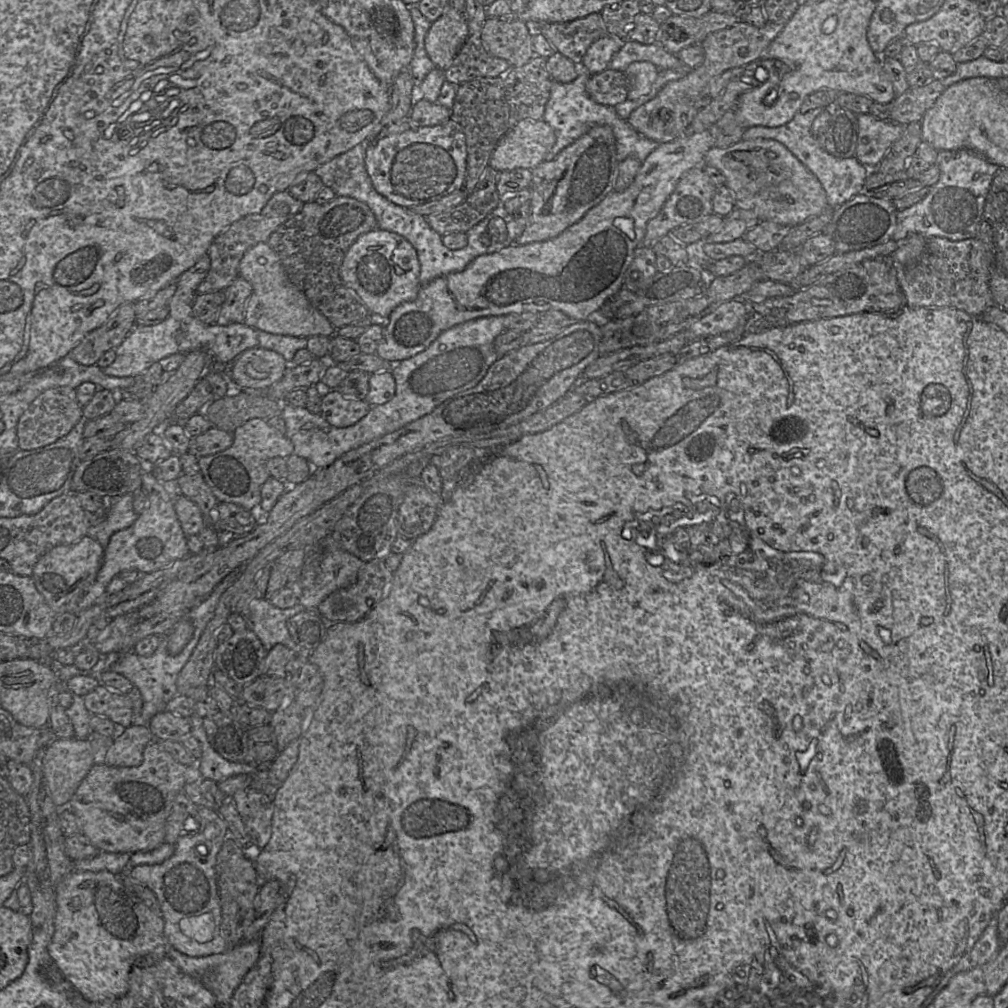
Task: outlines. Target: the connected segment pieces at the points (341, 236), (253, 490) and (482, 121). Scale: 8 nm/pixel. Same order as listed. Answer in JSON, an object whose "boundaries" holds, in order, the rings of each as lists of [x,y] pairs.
{"boundaries":[[[[336,196],[324,204],[304,203],[298,213],[270,235],[267,243],[278,255],[290,281],[338,329],[370,316],[357,294],[344,285],[340,268],[355,240],[377,228],[375,215],[366,203],[352,197]]],[[[254,418],[233,433],[232,445],[221,452],[198,458],[200,473],[220,502],[233,503],[251,511],[261,503],[261,488],[270,478],[266,462],[275,457],[293,454],[291,441],[270,427],[266,420]]],[[[533,56],[527,63],[510,66],[497,77],[478,77],[457,86],[450,118],[462,127],[465,134],[467,158],[463,189],[467,194],[474,190],[488,166],[493,149],[504,133],[520,120],[543,118],[551,83],[546,59]]]]}

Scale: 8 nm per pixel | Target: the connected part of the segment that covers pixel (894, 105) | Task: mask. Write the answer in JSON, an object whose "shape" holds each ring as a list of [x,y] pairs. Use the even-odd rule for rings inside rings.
{"shape":[[[931,79],[920,87],[909,87],[891,102],[889,121],[907,126],[920,122],[925,112],[931,108],[946,87],[940,80]]]}

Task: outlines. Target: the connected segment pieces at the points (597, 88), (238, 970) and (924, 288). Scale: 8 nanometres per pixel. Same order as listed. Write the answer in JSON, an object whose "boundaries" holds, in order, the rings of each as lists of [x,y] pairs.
{"boundaries":[[[[606,69],[593,74],[586,82],[586,91],[599,104],[615,106],[627,99],[628,79],[624,72]]],[[[259,937],[247,942],[231,946],[226,952],[203,957],[190,957],[179,951],[169,948],[168,956],[173,963],[185,974],[197,978],[216,997],[217,1006],[227,1006],[235,990],[245,975],[256,964],[261,955]]],[[[932,237],[916,263],[901,266],[894,262],[897,281],[909,307],[953,307],[975,317],[994,305],[990,292],[991,252],[976,239],[951,241]]]]}

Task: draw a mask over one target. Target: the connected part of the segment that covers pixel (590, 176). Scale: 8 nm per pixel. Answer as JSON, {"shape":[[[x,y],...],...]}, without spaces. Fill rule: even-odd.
{"shape":[[[597,125],[562,149],[554,159],[551,161],[544,160],[531,169],[529,217],[515,244],[524,245],[554,238],[579,221],[589,209],[597,205],[607,194],[613,191],[617,177],[617,166],[616,140],[613,130],[608,125]]]}

